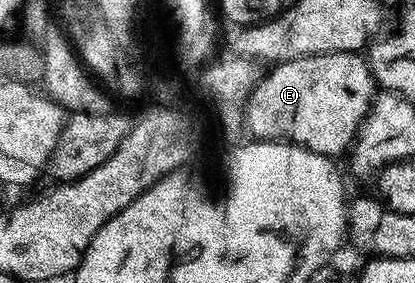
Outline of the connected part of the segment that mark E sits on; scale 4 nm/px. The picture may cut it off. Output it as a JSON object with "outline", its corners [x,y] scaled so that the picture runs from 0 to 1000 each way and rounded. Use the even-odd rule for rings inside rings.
{"outline":[[[814,184],[781,198],[737,198],[723,212],[687,212],[660,230],[653,258],[636,265],[595,350],[590,452],[624,502],[716,509],[776,551],[817,558],[853,509],[884,399],[908,336],[908,286],[894,261],[887,216],[853,184]]]}

